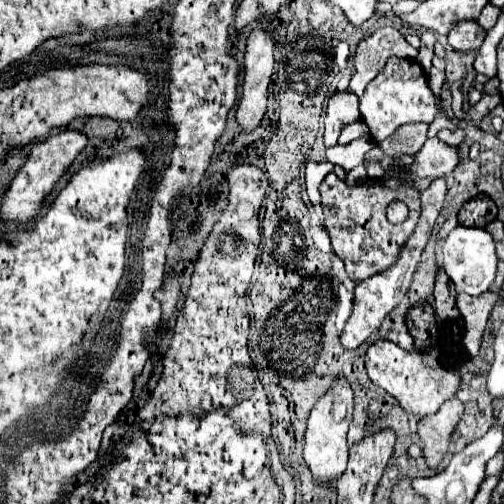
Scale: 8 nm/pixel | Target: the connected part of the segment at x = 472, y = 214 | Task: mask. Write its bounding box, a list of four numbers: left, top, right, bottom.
[459,195,497,227]

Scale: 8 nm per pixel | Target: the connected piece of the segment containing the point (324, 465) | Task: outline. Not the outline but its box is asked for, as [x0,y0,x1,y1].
[305,377,353,483]

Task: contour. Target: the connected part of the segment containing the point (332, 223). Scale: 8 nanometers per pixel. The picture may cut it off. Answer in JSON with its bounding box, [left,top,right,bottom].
[319,173,421,281]

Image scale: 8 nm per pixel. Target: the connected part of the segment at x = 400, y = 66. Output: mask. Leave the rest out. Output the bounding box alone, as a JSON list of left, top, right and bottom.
[359,57,435,143]

